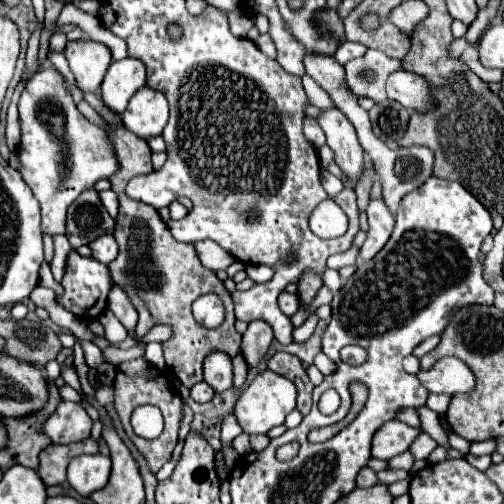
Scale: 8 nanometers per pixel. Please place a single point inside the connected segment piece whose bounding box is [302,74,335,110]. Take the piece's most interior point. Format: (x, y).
(317, 96)

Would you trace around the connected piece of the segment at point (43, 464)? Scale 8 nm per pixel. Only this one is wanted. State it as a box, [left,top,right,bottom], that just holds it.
[37,438,97,486]

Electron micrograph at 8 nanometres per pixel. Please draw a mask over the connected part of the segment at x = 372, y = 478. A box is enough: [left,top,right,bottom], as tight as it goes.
[356,466,377,488]

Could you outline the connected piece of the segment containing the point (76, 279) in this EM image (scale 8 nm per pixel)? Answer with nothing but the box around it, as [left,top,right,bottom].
[55,250,109,318]

